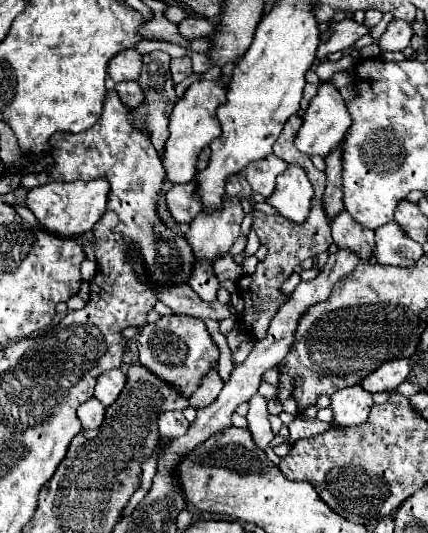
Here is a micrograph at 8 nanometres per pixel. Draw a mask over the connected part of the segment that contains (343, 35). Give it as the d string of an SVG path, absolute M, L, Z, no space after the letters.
M343 19L341 23L333 25L327 33L321 35L321 47L317 49L317 59L325 59L329 53L335 51L345 51L347 47L351 47L353 43L357 43L357 39L361 39L363 35L369 35L371 29L365 25L359 25L353 19Z

